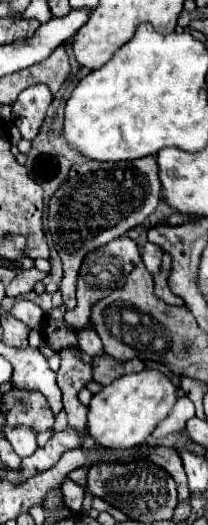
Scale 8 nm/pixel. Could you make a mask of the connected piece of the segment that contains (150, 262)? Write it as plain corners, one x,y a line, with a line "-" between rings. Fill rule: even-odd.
147,242
143,246
143,262
147,266
147,270
151,274
157,274
159,272
159,264
161,264
161,256
163,256
163,250
151,242

